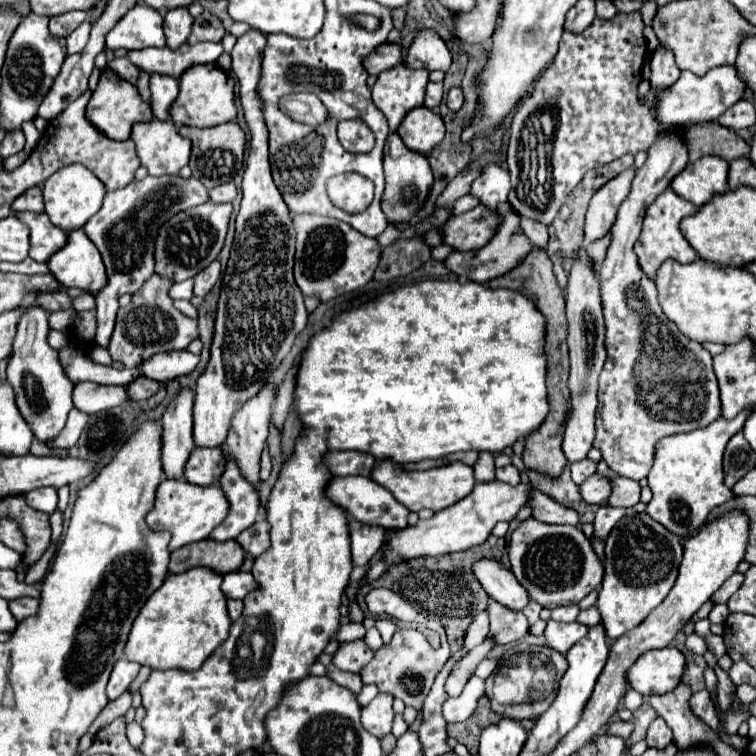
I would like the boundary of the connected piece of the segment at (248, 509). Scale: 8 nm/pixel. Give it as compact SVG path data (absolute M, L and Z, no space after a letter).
M227 460L227 470L221 476L221 486L229 498L229 516L211 532L209 538L213 540L235 540L243 530L253 526L257 522L257 508L259 508L259 498L253 490L251 484L247 484L241 474L237 472L237 466L233 460Z

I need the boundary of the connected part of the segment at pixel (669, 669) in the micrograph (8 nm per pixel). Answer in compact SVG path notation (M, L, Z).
M677 648L645 652L627 674L627 682L643 696L665 694L681 682L685 658Z

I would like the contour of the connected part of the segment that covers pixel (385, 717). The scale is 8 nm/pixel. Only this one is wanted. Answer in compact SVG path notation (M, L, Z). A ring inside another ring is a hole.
M377 694L367 706L361 708L361 724L367 732L371 732L375 738L383 738L391 734L393 724L393 710L391 710L393 698L389 694Z

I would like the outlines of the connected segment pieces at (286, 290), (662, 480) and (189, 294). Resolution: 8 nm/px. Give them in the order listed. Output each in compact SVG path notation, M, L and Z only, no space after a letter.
M249 30L237 40L231 52L231 70L239 80L239 100L251 132L251 146L241 184L243 198L237 214L235 242L217 304L211 360L195 388L193 438L197 446L207 448L225 444L235 412L269 384L271 374L277 370L283 356L289 354L295 336L307 324L303 294L293 280L295 226L277 186L273 184L269 166L269 130L257 88L261 80L263 48L265 36L257 30Z
M745 408L731 420L717 418L713 424L709 424L709 428L667 436L665 440L661 440L661 444L657 444L655 464L647 476L649 488L653 490L653 498L647 504L647 514L653 520L663 524L679 538L685 538L691 530L697 530L701 524L705 524L707 516L715 508L735 498L733 490L727 488L723 482L723 452L729 438L743 430L749 414L749 408Z
M193 280L177 282L177 284L171 288L169 296L171 296L173 300L191 300L191 298L195 296L195 294L193 294Z

